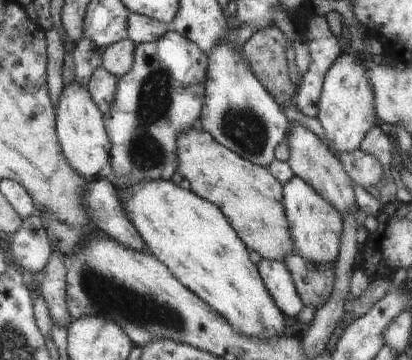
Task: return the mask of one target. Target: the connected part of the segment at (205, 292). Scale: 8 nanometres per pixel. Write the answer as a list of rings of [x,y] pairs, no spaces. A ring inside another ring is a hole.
[[[168,179],[142,181],[117,191],[126,218],[135,225],[147,249],[196,297],[214,313],[222,315],[230,327],[246,337],[272,339],[286,336],[282,311],[260,280],[257,266],[249,257],[226,217],[212,203]]]

